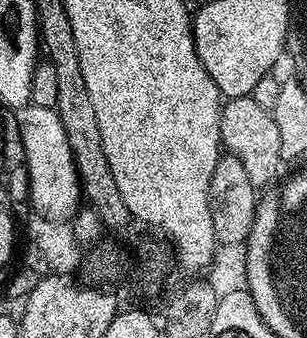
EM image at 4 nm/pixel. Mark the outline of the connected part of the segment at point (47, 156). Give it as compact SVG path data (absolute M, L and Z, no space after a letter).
M29 104L16 110L19 133L28 163L29 200L32 210L48 221L72 220L81 207L83 196L74 164L74 155L56 108Z

